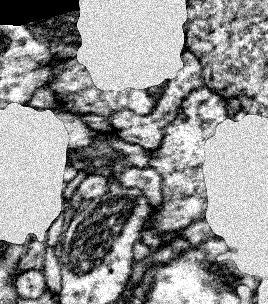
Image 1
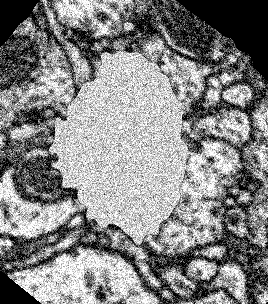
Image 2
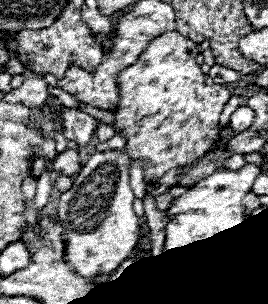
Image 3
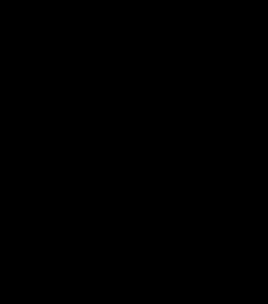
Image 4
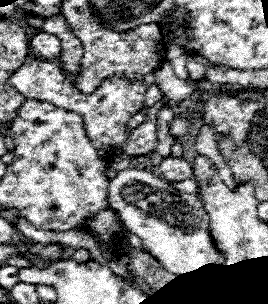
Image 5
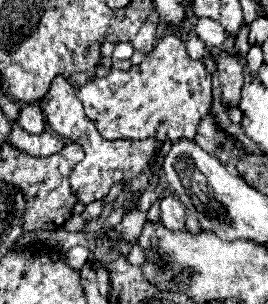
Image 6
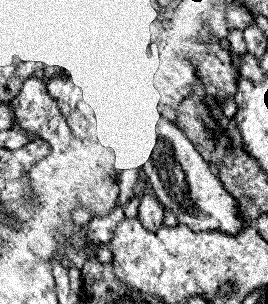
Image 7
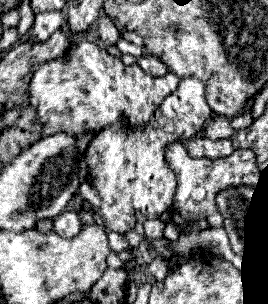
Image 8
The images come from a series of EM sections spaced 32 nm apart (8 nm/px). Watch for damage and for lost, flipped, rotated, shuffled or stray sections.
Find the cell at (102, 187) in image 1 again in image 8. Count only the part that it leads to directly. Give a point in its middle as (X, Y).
(67, 226)

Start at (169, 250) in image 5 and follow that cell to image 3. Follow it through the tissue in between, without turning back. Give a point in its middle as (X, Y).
(102, 225)

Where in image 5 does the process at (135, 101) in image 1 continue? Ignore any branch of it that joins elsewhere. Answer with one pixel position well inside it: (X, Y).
(136, 53)

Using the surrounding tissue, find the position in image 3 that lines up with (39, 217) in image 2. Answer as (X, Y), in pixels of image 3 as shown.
(118, 230)

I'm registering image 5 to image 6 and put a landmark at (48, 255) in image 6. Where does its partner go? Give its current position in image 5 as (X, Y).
(189, 37)

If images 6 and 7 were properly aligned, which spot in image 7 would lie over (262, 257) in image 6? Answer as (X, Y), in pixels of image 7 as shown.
(229, 249)

